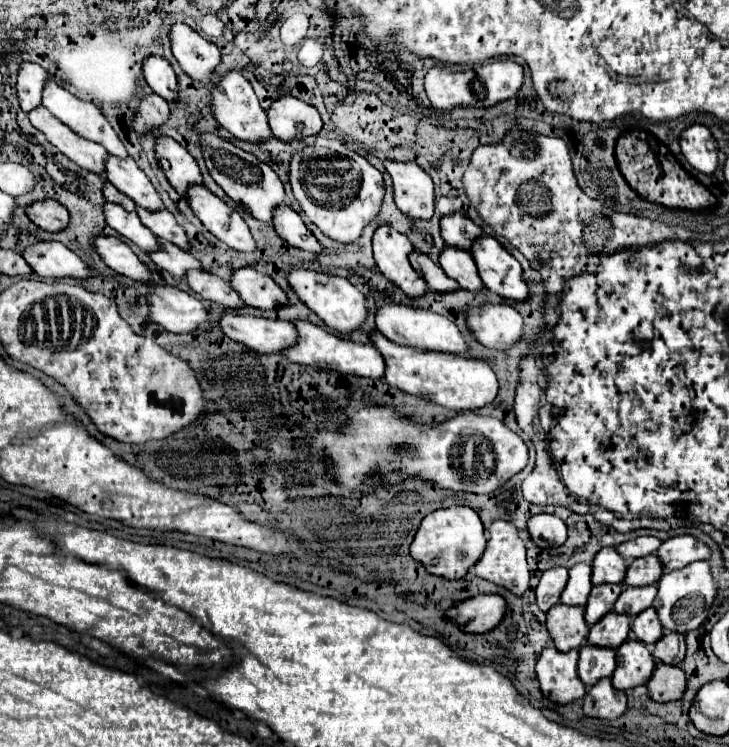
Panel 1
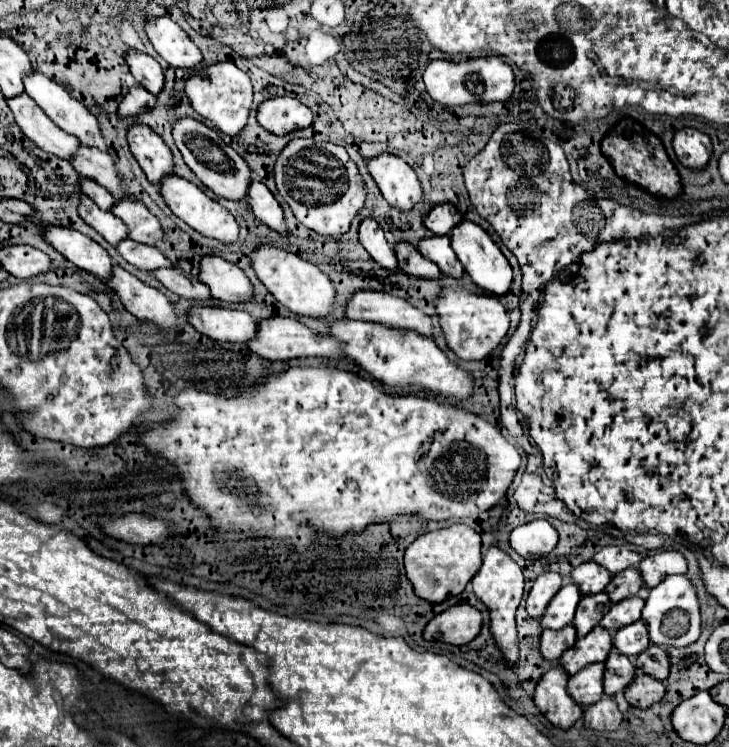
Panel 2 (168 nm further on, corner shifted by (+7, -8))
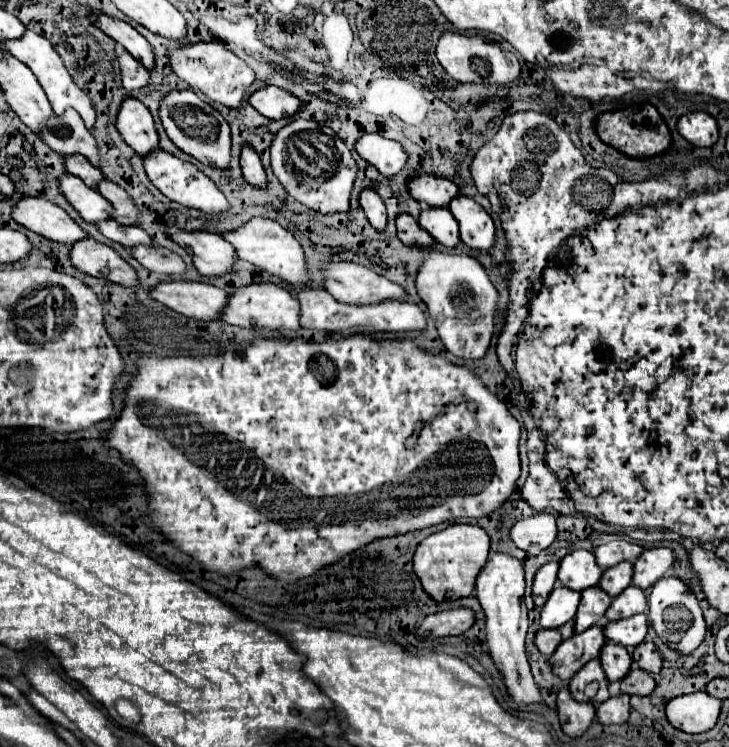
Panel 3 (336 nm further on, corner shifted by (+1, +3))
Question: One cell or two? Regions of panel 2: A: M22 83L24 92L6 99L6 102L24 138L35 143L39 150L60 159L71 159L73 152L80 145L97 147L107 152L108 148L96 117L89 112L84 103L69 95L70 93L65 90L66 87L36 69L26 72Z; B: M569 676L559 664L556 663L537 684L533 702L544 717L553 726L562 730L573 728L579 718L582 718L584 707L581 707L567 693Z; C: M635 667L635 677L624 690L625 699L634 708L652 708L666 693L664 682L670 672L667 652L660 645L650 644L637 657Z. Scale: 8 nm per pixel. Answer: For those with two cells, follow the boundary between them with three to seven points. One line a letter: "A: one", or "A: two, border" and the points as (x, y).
A: two, border (24, 92), (60, 128), (72, 134), (82, 144)
B: one
C: two, border (637, 671), (639, 670), (663, 682)

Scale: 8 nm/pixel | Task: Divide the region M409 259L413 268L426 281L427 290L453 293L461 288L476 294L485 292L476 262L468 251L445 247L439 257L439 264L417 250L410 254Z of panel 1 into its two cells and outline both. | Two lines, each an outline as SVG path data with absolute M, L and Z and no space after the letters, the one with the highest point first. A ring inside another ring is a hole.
M445 247L439 257L439 266L444 270L445 275L457 283L459 288L476 294L485 292L484 283L480 279L476 262L470 252Z
M414 250L409 259L411 259L413 268L426 281L427 290L439 293L453 293L453 291L459 290L457 283L451 277L445 275L439 264L434 263L428 256L423 255L421 251Z

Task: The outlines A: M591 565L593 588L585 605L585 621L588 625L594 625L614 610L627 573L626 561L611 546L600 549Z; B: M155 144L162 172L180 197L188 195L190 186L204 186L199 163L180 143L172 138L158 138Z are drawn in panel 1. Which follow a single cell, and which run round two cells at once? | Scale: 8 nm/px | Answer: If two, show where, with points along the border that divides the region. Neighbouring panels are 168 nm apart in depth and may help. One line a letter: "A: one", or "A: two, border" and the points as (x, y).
A: two, border (622, 584), (602, 583), (593, 586)
B: one

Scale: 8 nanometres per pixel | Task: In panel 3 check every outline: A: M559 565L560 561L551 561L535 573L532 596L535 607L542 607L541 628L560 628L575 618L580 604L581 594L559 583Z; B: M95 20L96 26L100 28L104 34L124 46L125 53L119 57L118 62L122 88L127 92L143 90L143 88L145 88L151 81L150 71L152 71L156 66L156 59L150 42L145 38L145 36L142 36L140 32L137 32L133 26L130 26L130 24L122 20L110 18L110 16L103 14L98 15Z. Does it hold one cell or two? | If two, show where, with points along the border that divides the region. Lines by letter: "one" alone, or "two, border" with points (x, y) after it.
A: two, border (558, 581), (548, 594), (542, 606)
B: two, border (125, 52), (137, 59), (149, 71)

